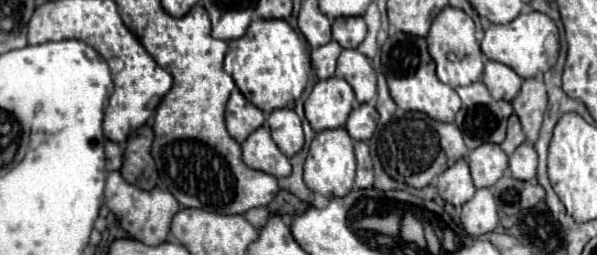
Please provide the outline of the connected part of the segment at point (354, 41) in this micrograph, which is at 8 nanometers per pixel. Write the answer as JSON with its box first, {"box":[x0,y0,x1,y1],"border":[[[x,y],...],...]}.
{"box":[333,17,367,49],"border":[[[339,17],[333,21],[333,39],[345,47],[355,49],[367,35],[367,25],[363,17]]]}

